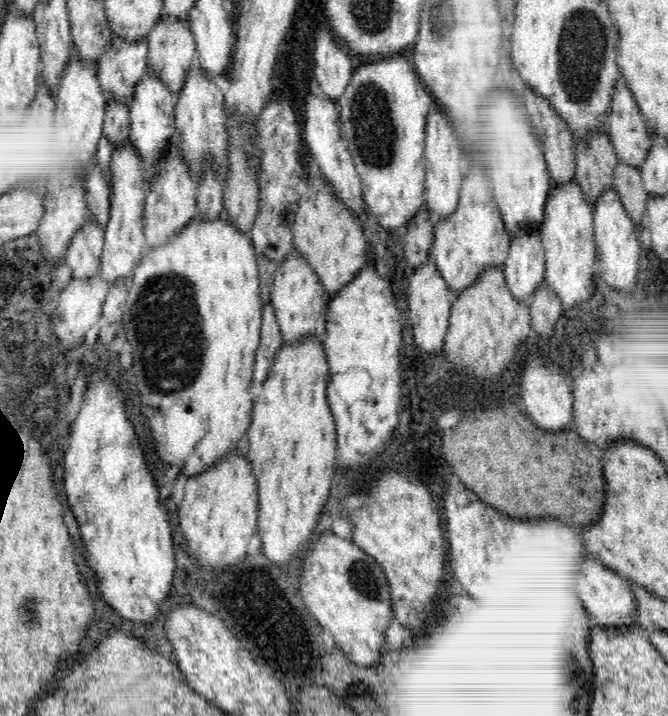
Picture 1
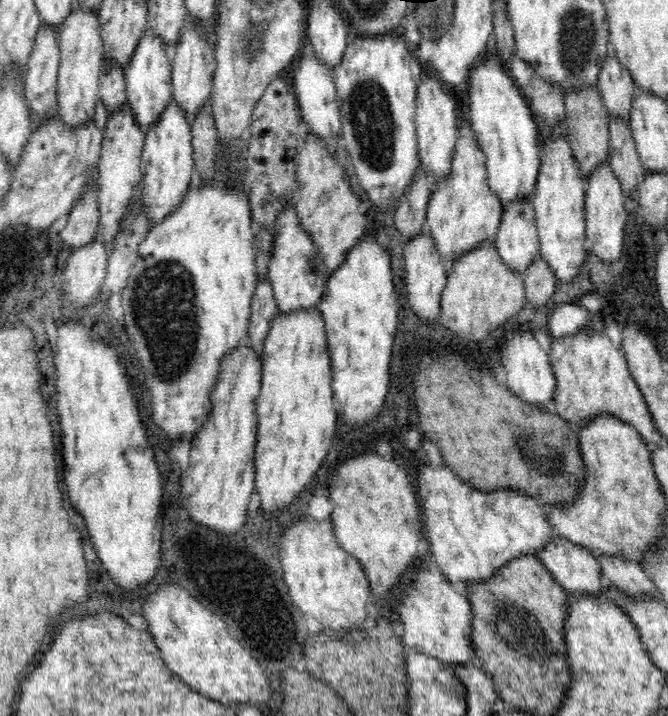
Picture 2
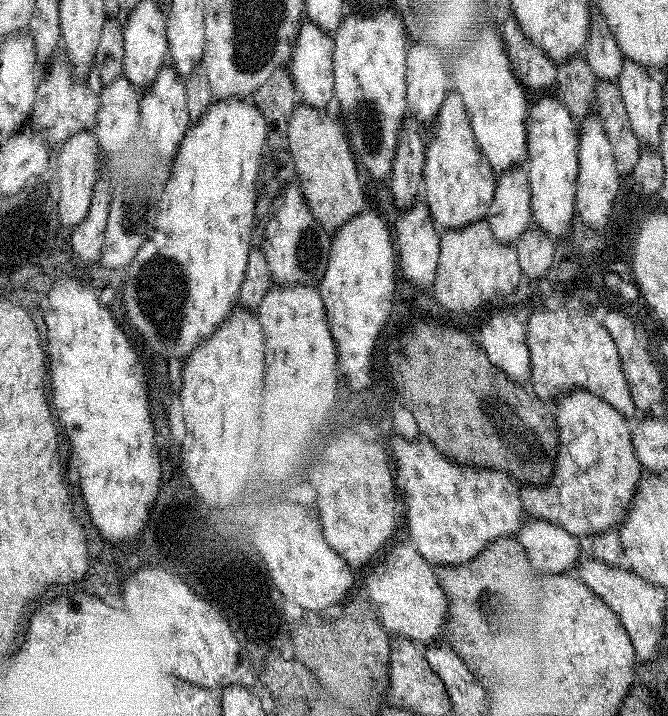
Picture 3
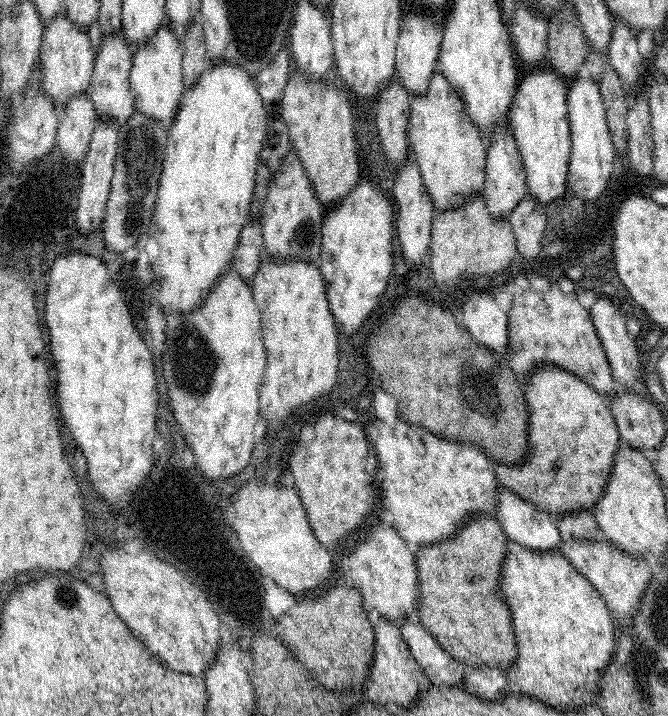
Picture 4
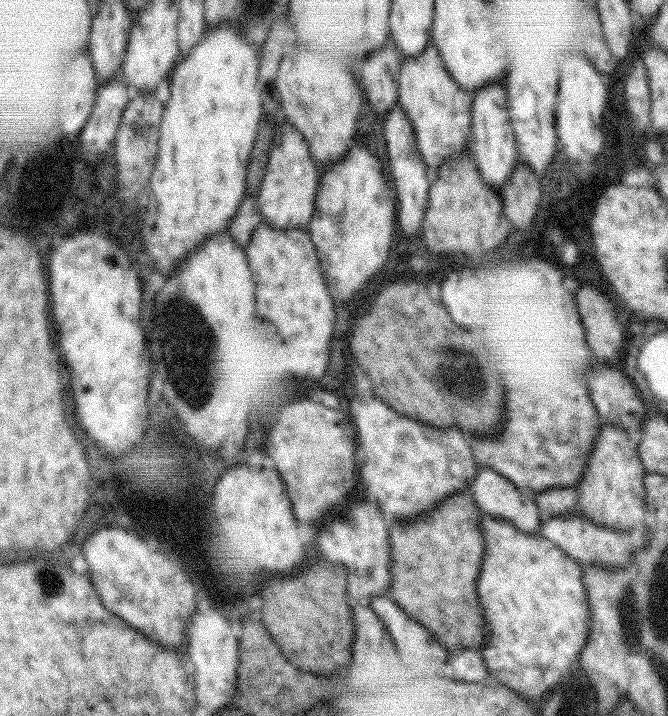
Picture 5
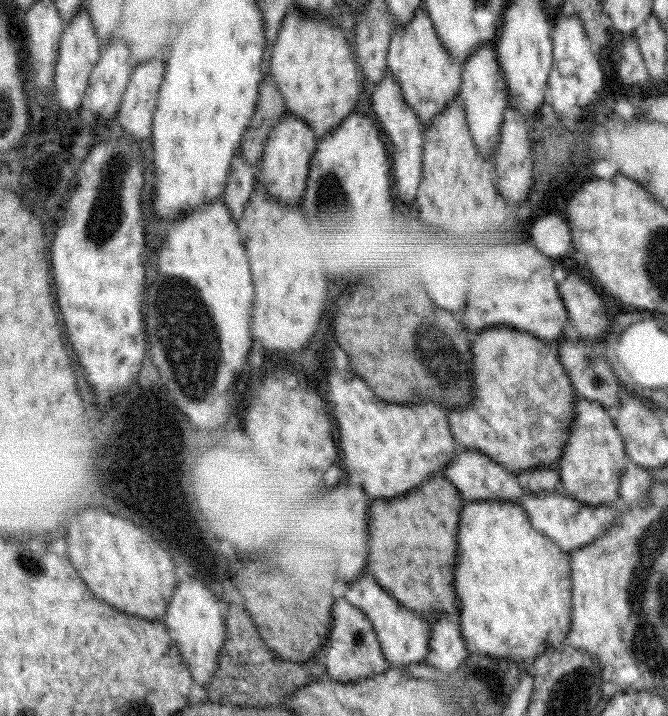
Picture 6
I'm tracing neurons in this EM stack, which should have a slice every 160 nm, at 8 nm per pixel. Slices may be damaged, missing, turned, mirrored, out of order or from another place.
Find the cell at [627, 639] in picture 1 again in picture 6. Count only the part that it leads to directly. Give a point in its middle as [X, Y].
[515, 587]

